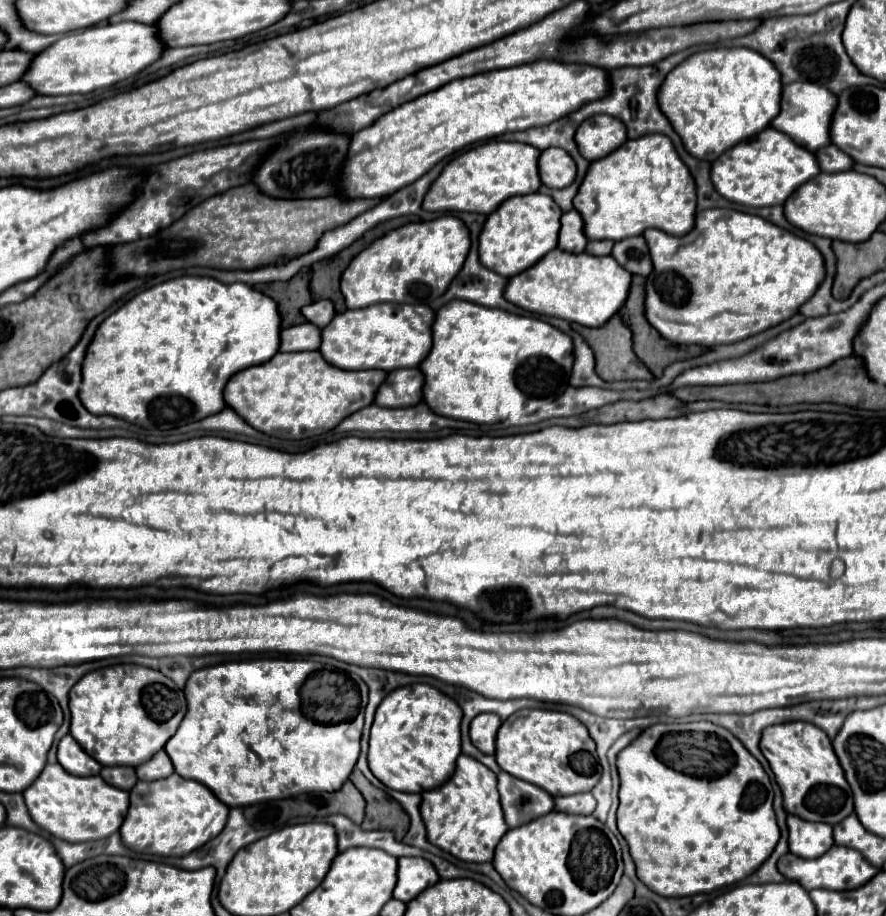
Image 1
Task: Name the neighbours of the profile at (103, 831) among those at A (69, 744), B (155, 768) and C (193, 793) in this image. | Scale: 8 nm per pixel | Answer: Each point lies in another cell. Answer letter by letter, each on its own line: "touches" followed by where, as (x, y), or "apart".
A: touches (75, 774)
B: apart
C: touches (127, 811)

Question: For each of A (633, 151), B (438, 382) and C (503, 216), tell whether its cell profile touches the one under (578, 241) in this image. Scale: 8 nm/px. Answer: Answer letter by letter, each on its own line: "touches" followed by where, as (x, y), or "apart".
A: touches (582, 222)
B: apart
C: touches (559, 229)

